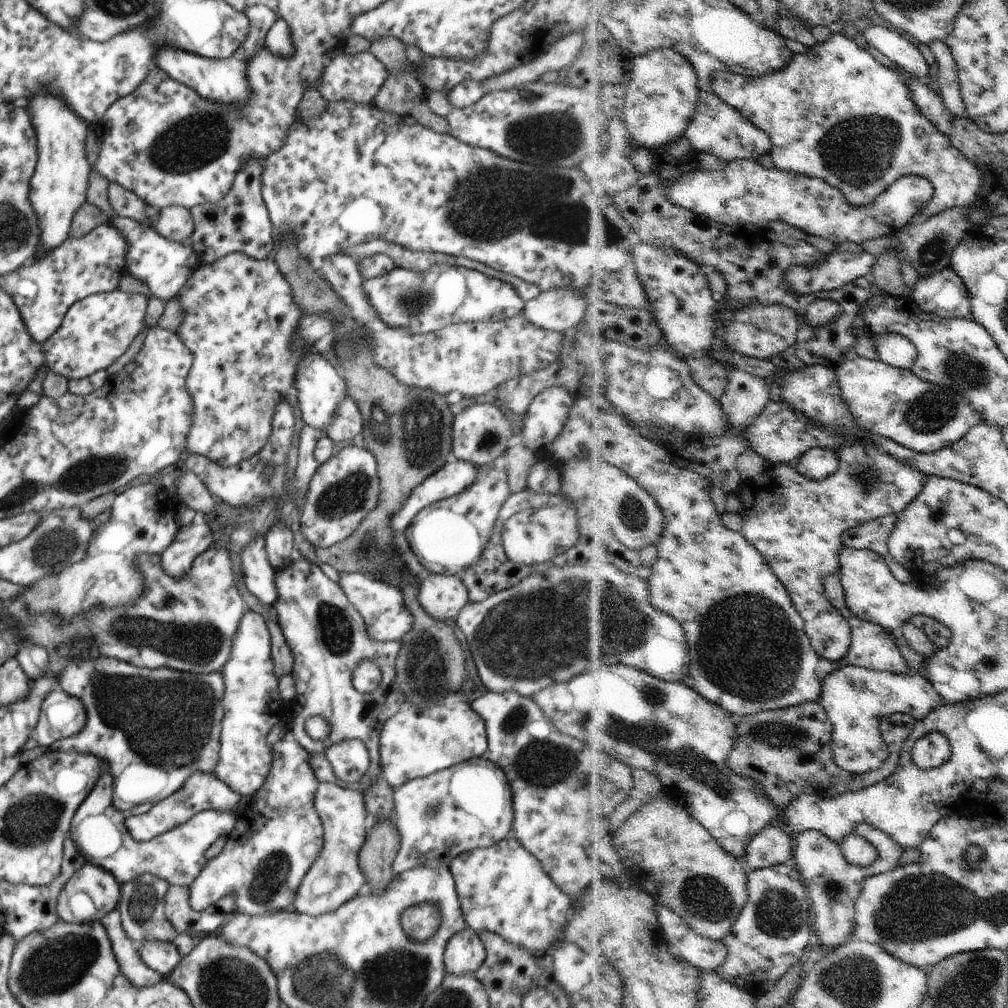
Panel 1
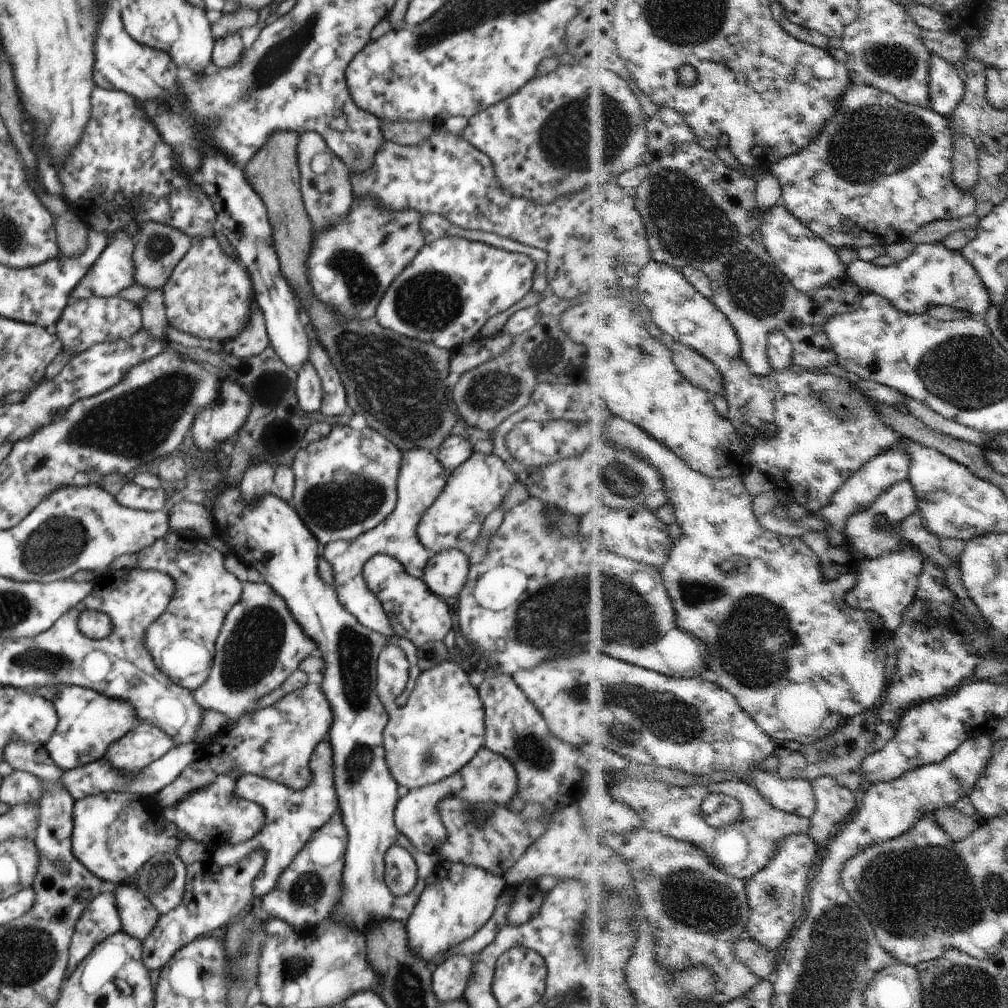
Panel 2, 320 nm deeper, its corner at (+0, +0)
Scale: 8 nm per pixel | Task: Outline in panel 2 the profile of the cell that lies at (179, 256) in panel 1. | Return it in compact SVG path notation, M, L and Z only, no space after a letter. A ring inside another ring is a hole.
M124 229L117 231L82 279L72 288L69 301L114 297L121 289L133 284L134 242L135 237L130 237Z

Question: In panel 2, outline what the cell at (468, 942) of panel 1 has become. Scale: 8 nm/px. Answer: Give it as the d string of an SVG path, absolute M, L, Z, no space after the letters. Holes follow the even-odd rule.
M453 955L433 968L430 989L438 1004L461 998L472 971L471 966L470 957Z

